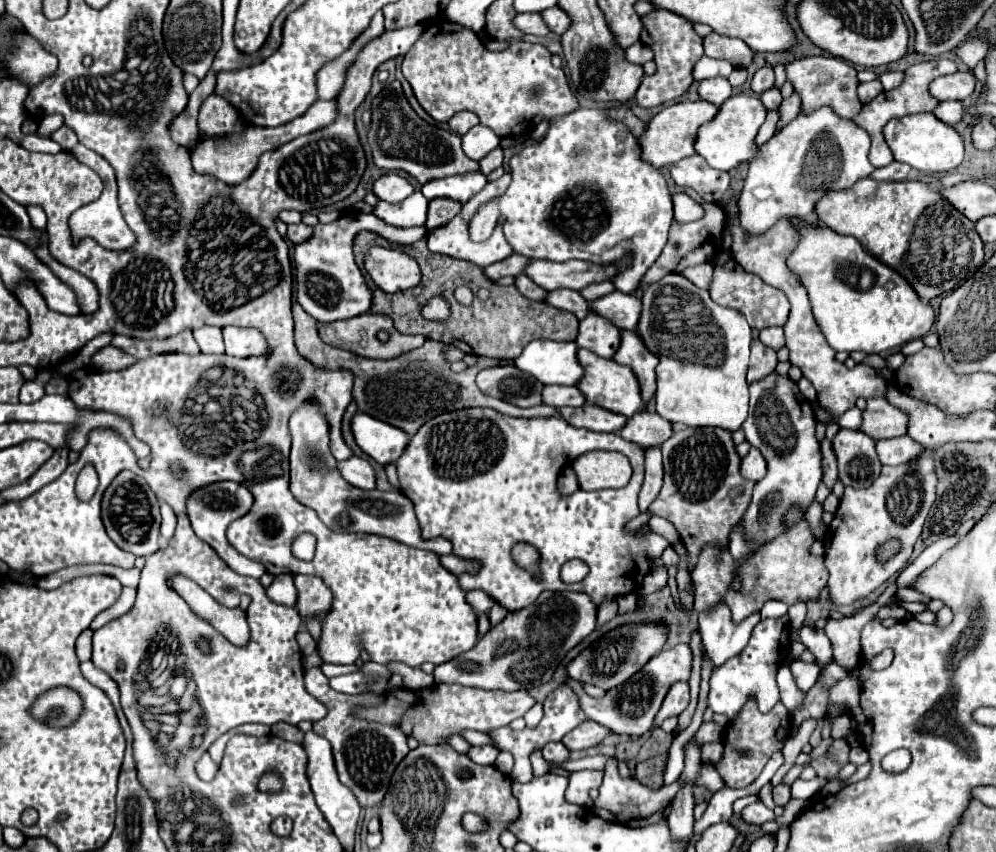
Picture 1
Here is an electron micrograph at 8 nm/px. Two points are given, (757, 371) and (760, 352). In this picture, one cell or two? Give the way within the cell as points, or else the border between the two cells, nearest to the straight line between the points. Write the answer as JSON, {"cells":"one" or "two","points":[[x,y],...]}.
{"cells":"one","points":[[762,362]]}

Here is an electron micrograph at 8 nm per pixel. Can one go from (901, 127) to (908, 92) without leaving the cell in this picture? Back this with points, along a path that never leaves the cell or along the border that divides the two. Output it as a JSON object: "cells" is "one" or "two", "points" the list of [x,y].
{"cells":"two","points":[[894,161],[892,151],[890,150],[888,144],[886,144],[883,135],[884,126],[890,120],[906,117],[908,114],[922,112],[931,113]]}

